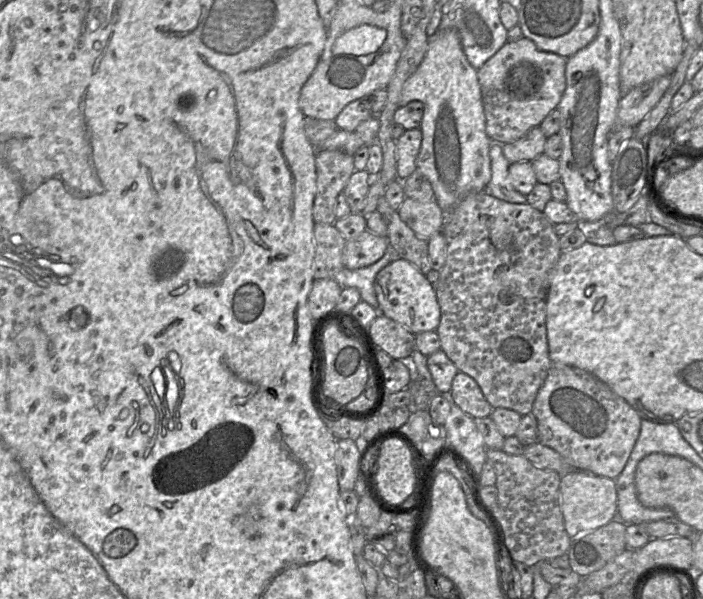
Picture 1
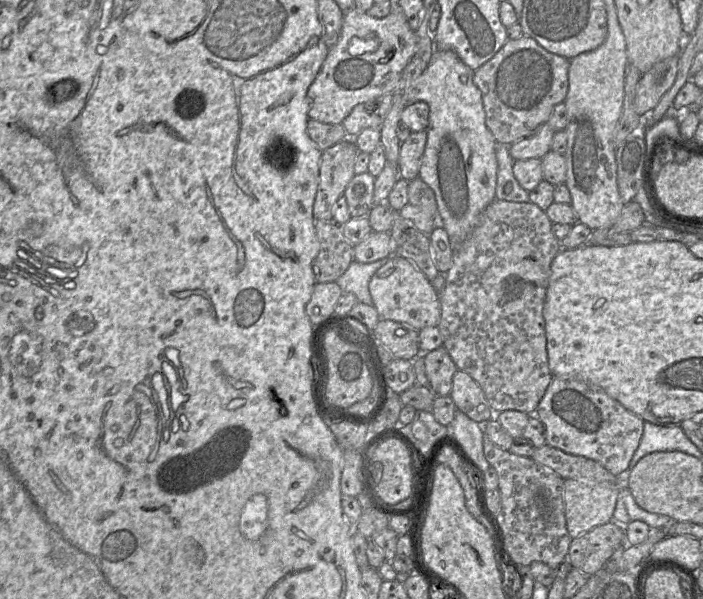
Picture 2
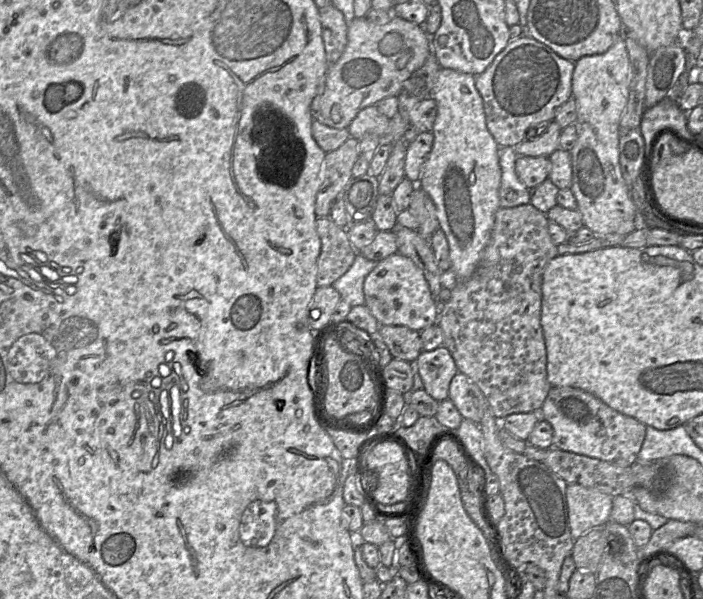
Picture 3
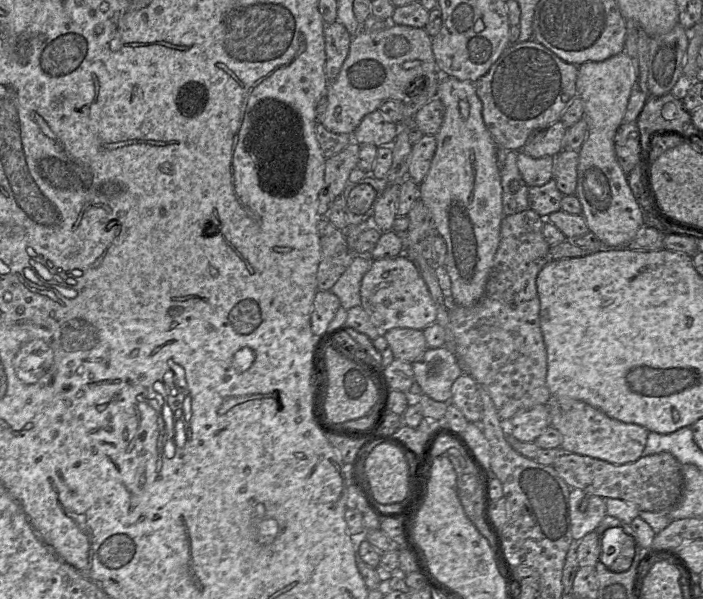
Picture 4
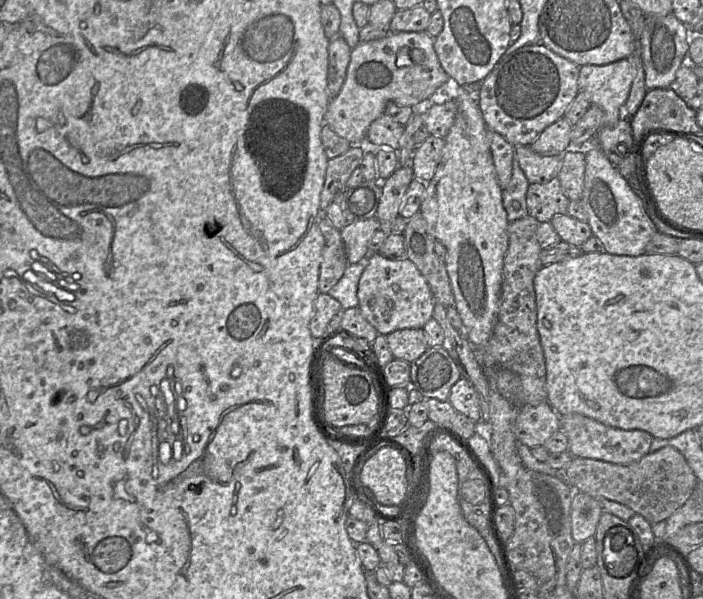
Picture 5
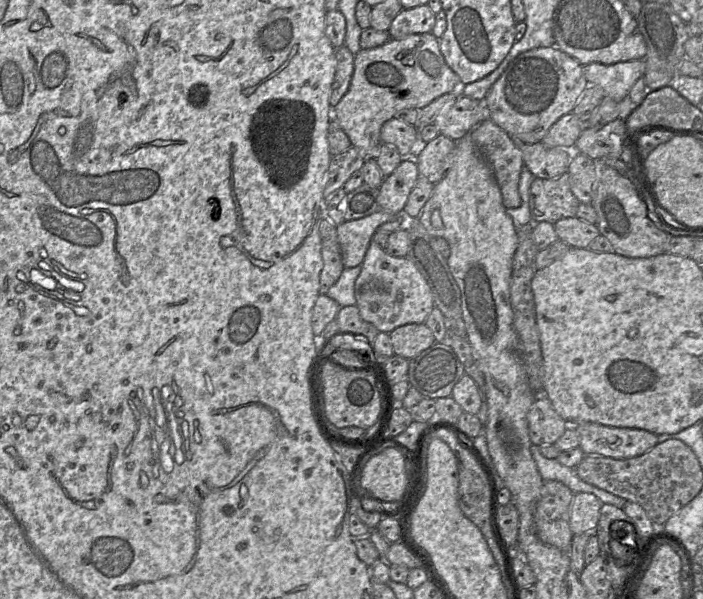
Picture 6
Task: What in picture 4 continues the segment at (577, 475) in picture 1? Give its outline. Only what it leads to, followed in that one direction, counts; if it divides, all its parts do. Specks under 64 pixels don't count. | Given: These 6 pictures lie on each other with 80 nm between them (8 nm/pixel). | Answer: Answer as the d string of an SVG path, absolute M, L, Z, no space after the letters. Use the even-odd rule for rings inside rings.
M571 488L569 494L569 509L571 521L571 534L575 541L580 541L589 532L595 531L597 526L607 515L606 502L603 497L587 495L579 488ZM587 497L586 511L581 512L579 506Z

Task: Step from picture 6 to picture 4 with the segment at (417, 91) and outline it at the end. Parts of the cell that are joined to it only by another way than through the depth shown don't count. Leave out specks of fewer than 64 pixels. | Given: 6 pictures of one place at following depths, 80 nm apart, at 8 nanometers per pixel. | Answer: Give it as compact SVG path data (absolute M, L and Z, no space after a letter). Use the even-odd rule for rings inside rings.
M389 22L388 26L383 30L366 32L362 30L362 25L360 25L360 30L354 36L351 36L349 54L345 59L339 71L338 76L333 82L331 82L328 85L325 96L320 100L317 106L318 122L323 124L324 127L331 132L338 133L338 134L348 134L351 136L355 131L355 129L360 124L360 122L362 121L362 119L367 114L379 109L381 104L384 103L385 101L396 100L396 101L406 102L407 88L415 79L417 79L418 77L424 77L426 74L433 74L433 73L440 72L438 70L436 60L432 51L432 38L433 37L430 37L424 28L414 28L409 26L396 25Z

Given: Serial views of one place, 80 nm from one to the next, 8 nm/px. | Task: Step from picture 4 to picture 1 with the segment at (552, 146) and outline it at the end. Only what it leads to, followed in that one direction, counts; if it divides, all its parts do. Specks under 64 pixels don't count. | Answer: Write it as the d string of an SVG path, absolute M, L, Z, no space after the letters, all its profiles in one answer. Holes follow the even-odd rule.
M534 127L520 139L502 145L502 151L510 164L530 161L544 153L547 137L541 128Z

